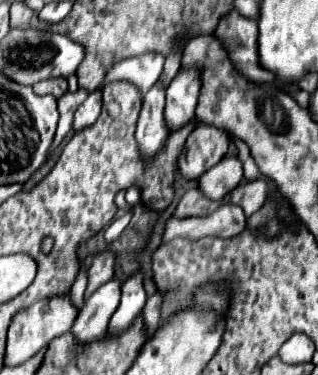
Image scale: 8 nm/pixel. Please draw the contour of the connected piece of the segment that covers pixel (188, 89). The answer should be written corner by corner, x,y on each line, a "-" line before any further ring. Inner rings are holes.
181,71
167,87
165,125
169,131
177,131
195,119
199,95
199,71

